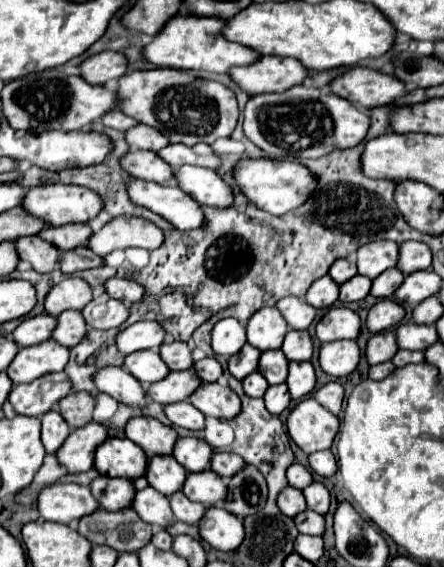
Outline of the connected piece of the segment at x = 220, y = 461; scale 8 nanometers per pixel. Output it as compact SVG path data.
M215 453L211 459L211 469L221 477L233 477L233 473L239 473L245 467L245 461L235 453Z

